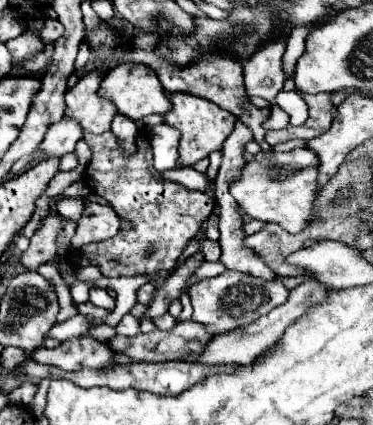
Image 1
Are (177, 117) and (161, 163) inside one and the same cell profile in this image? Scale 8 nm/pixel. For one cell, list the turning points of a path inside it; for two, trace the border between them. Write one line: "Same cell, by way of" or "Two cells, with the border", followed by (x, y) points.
Two cells, with the border (164, 125), (170, 125), (172, 128), (176, 128), (181, 132), (181, 139), (178, 148), (178, 164), (181, 167)

